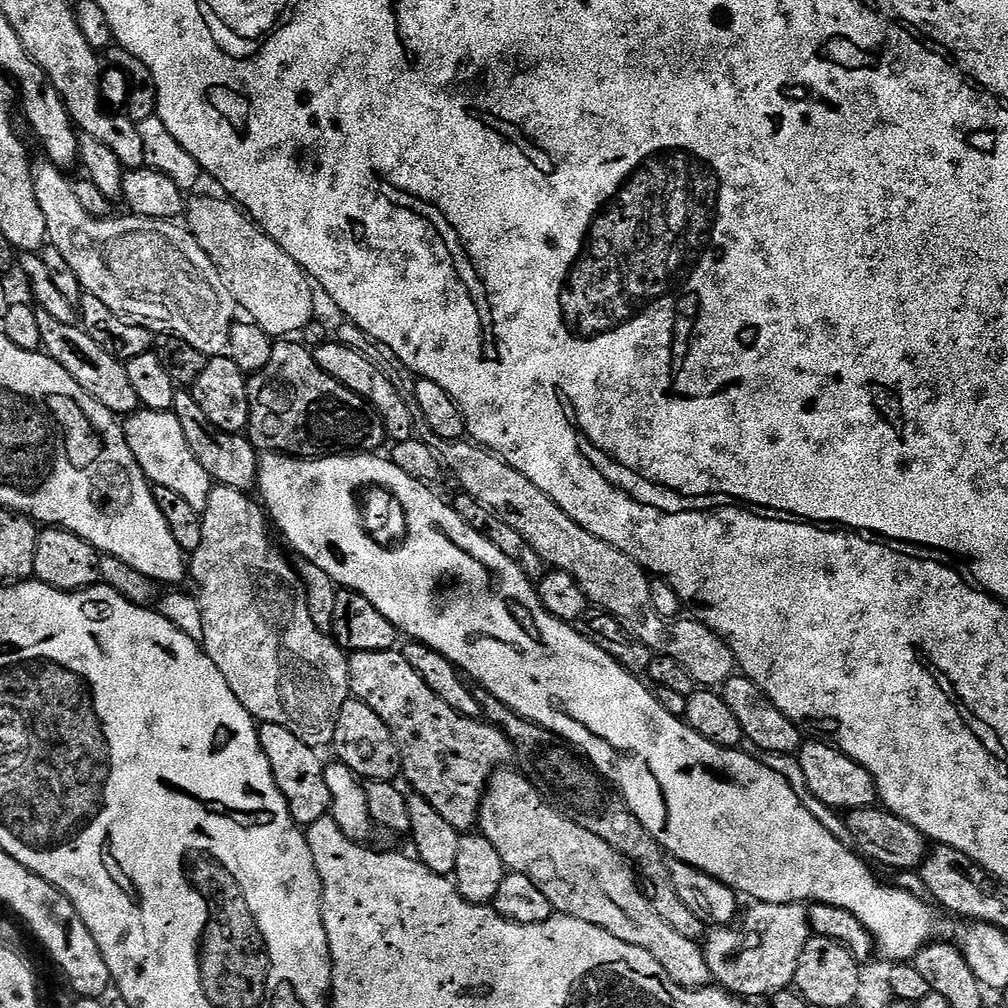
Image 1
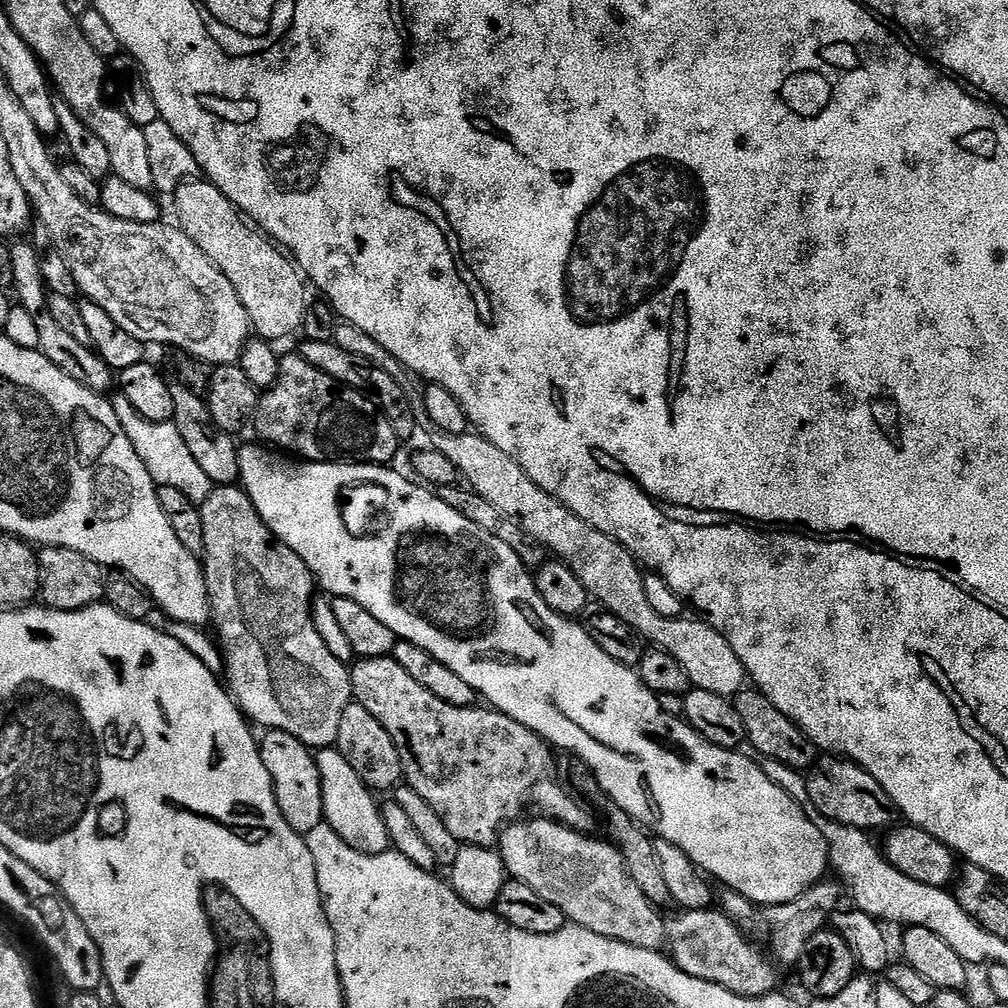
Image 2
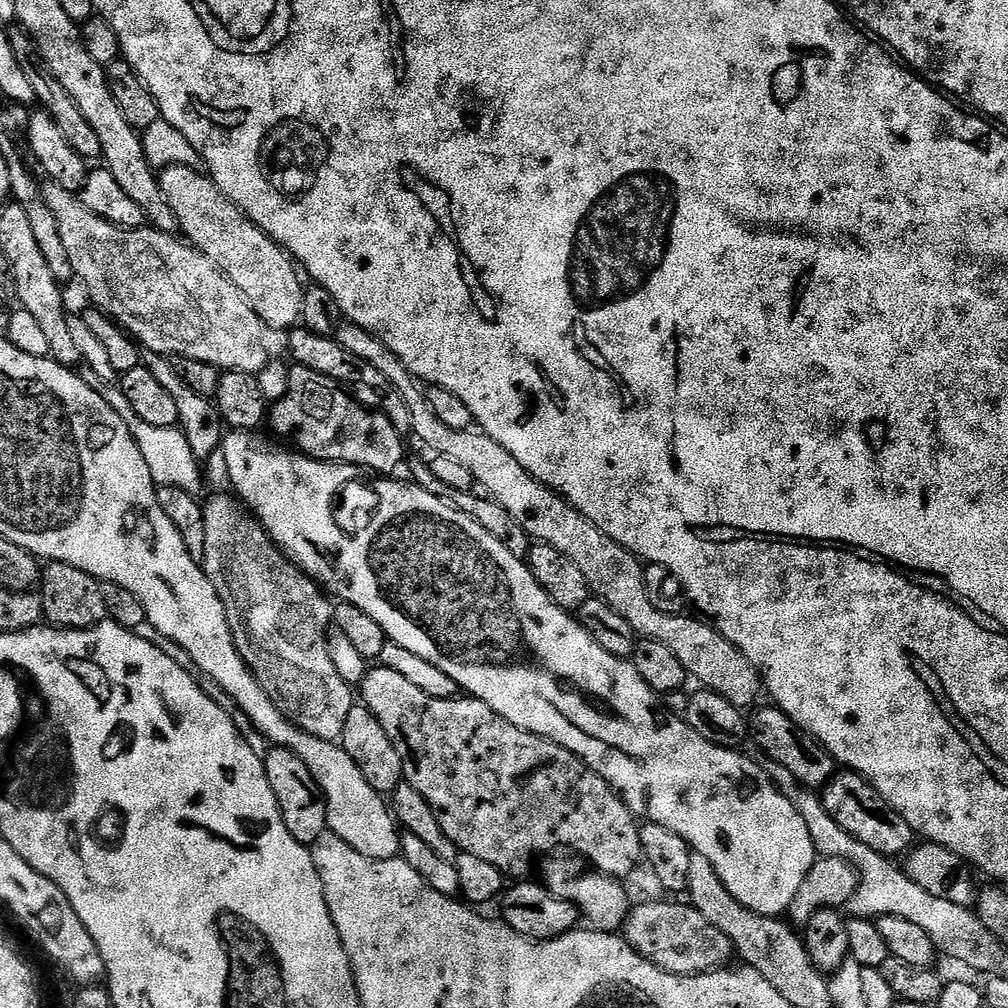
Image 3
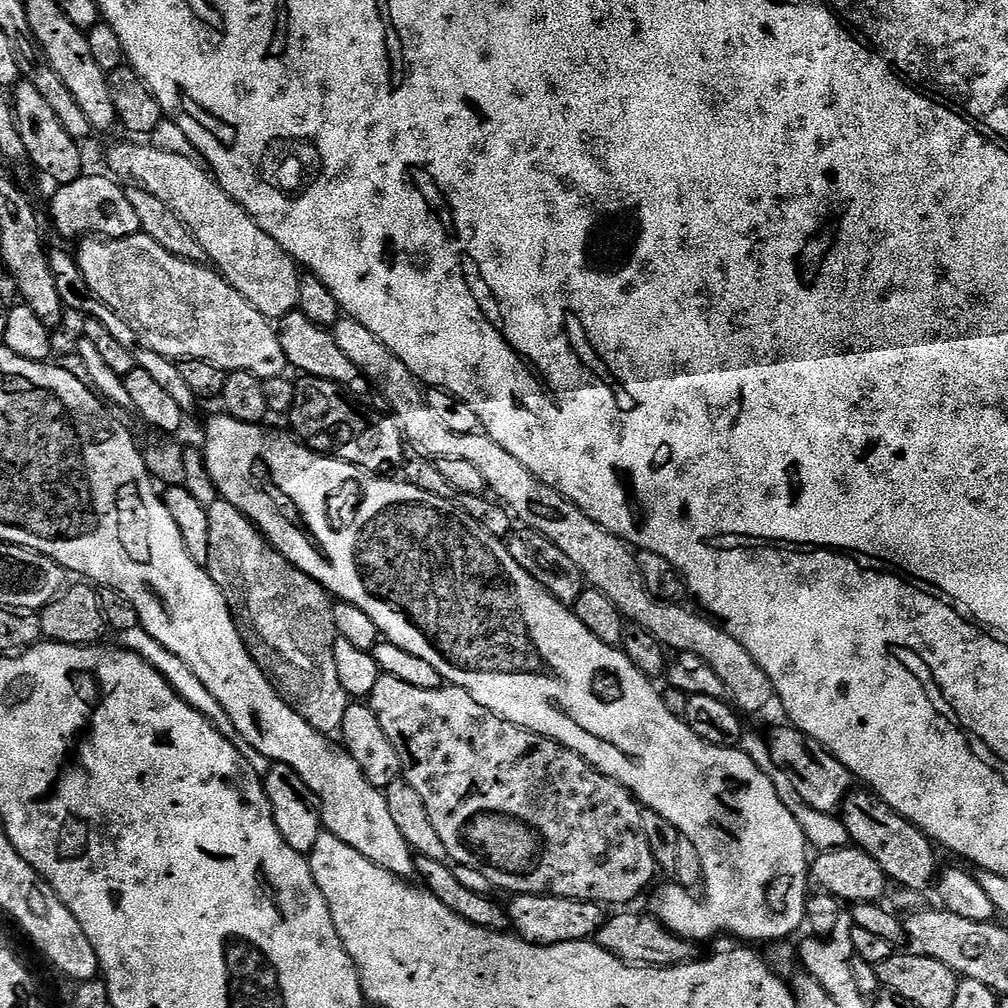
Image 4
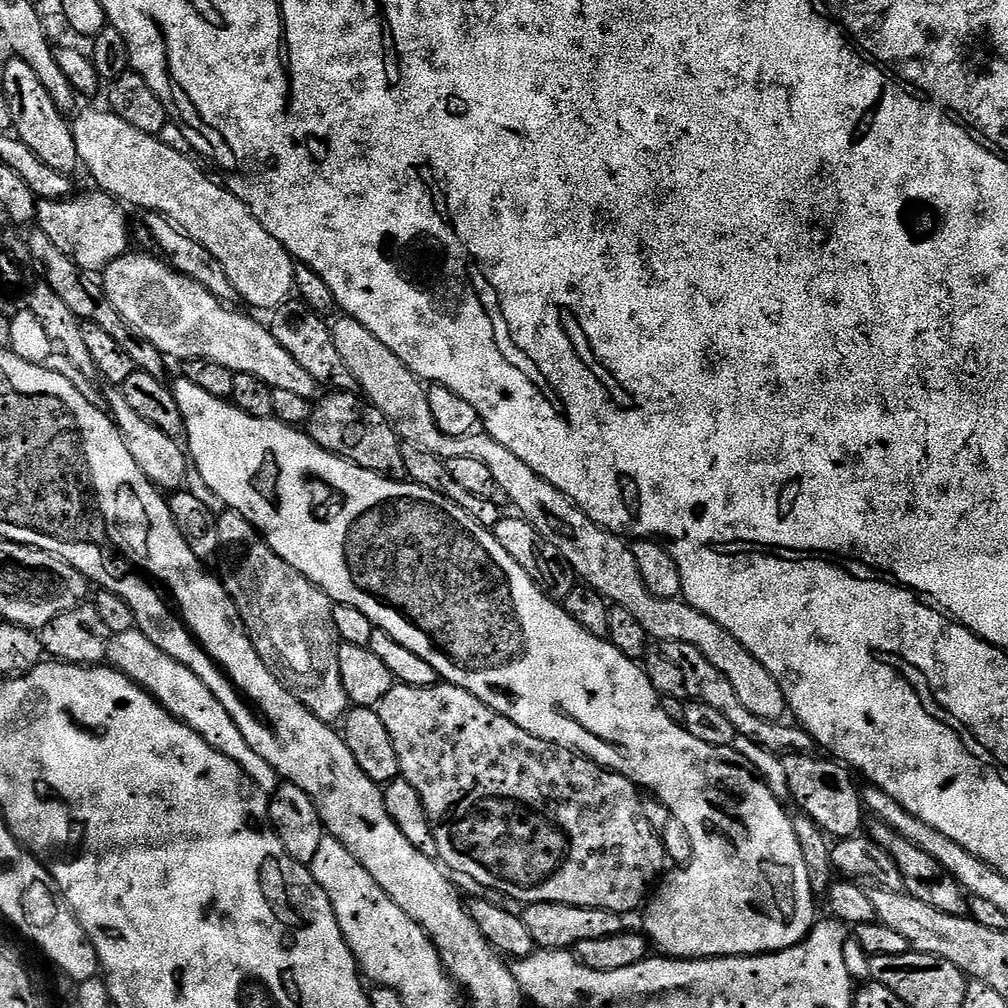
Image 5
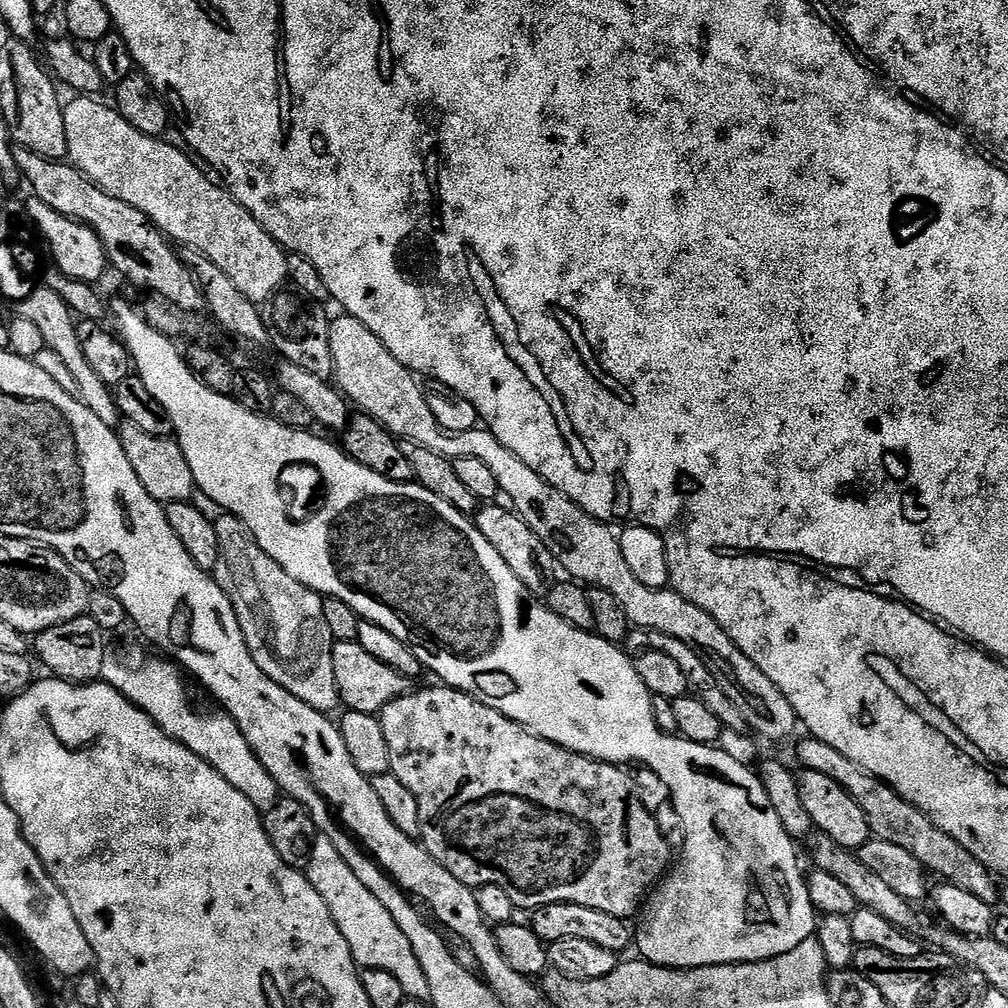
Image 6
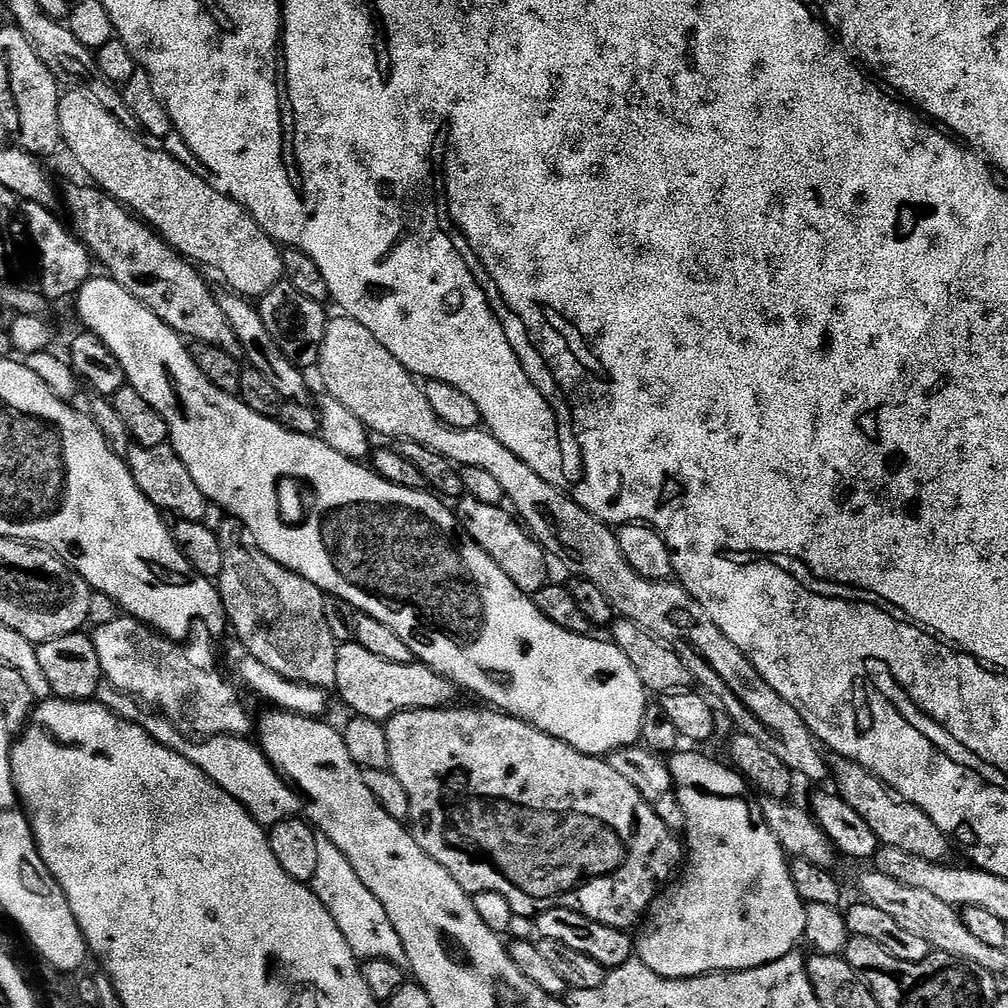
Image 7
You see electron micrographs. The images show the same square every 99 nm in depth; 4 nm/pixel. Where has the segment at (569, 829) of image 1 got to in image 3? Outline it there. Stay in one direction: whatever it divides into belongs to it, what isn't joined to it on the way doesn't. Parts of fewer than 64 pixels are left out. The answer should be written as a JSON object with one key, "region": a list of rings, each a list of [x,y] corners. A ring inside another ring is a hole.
{"region":[[[552,854],[544,862],[540,868],[539,879],[550,894],[575,904],[581,917],[585,921],[589,920],[592,923],[589,925],[595,931],[616,934],[623,929],[630,911],[628,892],[624,889],[623,879],[589,870],[585,861],[575,854]]]}

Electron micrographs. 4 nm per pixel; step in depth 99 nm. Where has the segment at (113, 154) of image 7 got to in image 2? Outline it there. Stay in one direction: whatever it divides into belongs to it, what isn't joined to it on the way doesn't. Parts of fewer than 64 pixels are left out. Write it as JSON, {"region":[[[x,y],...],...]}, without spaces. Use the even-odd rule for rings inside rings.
{"region":[[[203,179],[181,184],[172,196],[178,226],[230,278],[230,286],[246,306],[251,331],[261,340],[277,342],[304,327],[305,277],[271,239],[254,229],[217,187]]]}

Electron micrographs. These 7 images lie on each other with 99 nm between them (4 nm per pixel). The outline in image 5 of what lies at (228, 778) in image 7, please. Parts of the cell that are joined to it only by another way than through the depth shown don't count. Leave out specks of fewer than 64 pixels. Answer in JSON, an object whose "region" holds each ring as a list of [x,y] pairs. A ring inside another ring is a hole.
{"region":[[[134,627],[126,630],[126,634],[113,636],[108,644],[106,660],[123,676],[129,676],[138,687],[146,689],[174,718],[178,718],[203,740],[210,742],[214,750],[241,764],[249,776],[256,778],[259,777],[259,772],[269,771],[268,763],[264,761],[262,754],[258,754],[254,746],[246,742],[246,738],[242,738],[242,730],[238,730],[226,706],[222,706],[222,702],[214,698],[210,686],[206,686],[206,682],[202,682],[202,678],[198,678],[194,670],[190,670],[182,662],[170,658],[170,654],[166,654],[158,646],[154,646],[154,642],[150,642],[150,638],[146,638],[146,634],[139,628]]]}

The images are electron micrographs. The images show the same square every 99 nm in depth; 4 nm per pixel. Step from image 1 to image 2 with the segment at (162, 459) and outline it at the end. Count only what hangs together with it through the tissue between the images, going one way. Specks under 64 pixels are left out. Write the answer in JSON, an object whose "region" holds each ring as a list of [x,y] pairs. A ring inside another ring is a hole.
{"region":[[[119,394],[113,395],[111,402],[114,414],[118,414],[118,422],[122,422],[122,430],[126,430],[126,438],[130,438],[130,446],[134,446],[134,454],[142,458],[142,466],[146,466],[152,481],[157,486],[182,490],[190,502],[204,504],[206,498],[210,498],[214,485],[210,478],[206,478],[202,466],[198,466],[196,459],[190,455],[190,449],[182,434],[178,434],[176,425],[171,422],[150,422],[150,418],[142,418],[142,414],[138,414],[138,410],[134,410],[134,406],[130,406],[130,402],[126,402],[126,398]]]}

